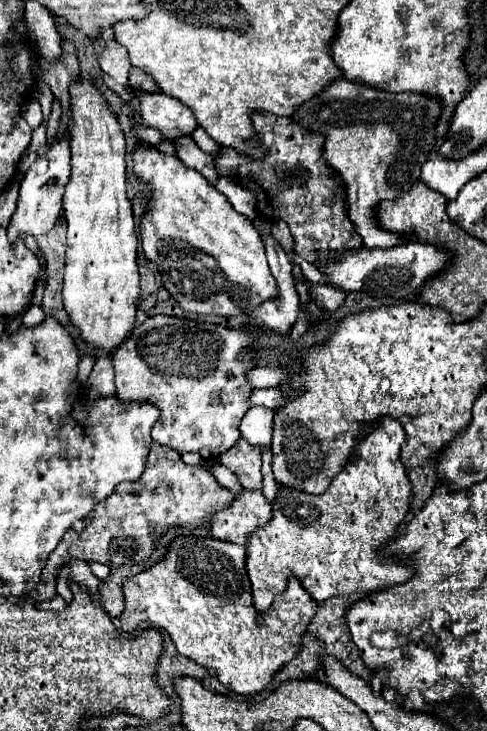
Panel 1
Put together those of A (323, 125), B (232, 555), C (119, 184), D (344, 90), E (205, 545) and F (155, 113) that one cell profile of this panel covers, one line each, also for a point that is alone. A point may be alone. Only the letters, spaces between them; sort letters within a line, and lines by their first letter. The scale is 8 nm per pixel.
A D
B E
C
F

